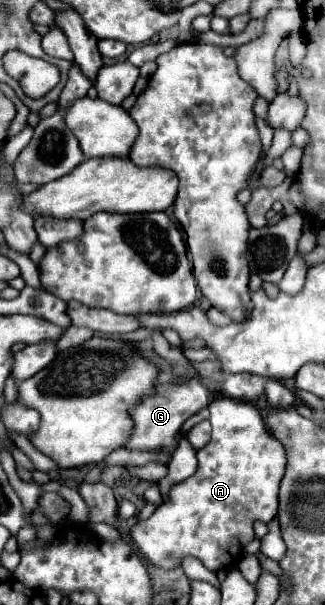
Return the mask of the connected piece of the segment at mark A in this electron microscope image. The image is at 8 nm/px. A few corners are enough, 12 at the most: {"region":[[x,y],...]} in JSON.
{"region":[[208,409],[196,473],[130,531],[162,569],[238,565],[286,451],[258,409]]}

